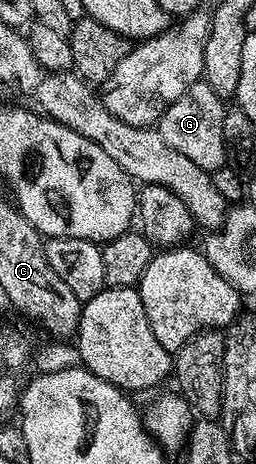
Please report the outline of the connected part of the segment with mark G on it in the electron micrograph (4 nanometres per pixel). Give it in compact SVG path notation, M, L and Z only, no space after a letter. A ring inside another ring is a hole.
M199 80L176 100L164 112L164 116L156 123L156 129L160 136L176 152L181 152L183 156L188 156L192 164L200 164L200 168L213 172L216 168L227 165L226 145L224 144L224 116L227 107L220 96L204 80Z

